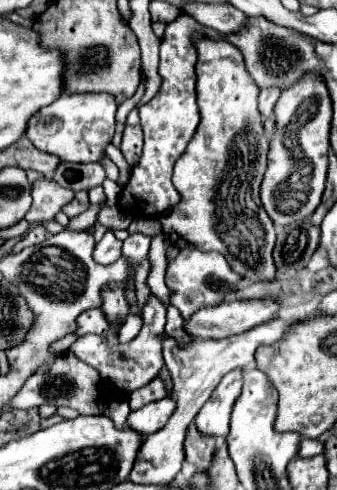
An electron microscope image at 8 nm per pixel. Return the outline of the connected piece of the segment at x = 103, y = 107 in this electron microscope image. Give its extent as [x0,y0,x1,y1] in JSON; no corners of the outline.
[26,94,116,162]

